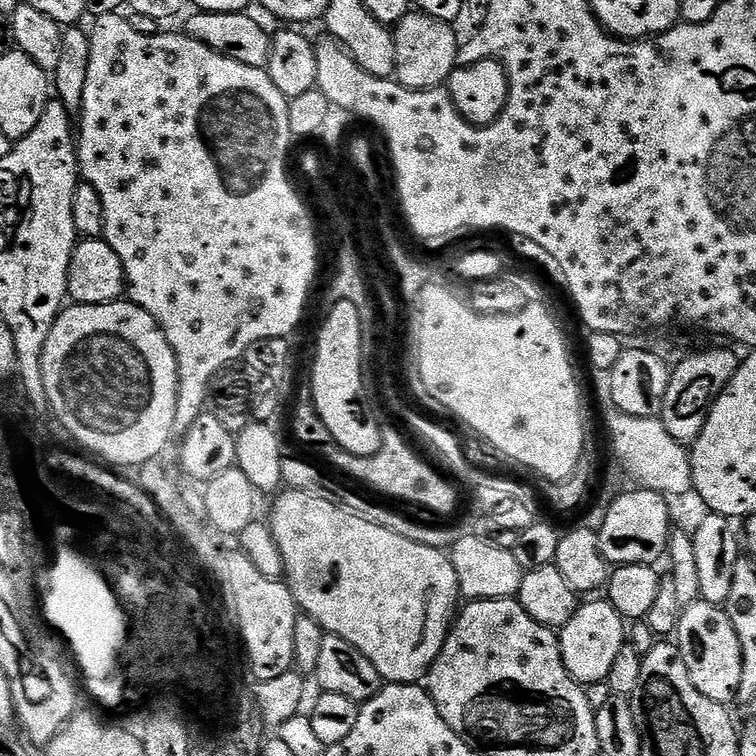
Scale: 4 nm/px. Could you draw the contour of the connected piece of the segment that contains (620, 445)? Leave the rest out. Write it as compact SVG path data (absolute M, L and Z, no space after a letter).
M611 411L608 430L614 452L625 472L637 487L651 492L663 492L666 496L686 494L693 489L692 461L689 449L670 437L659 417L634 418L633 415Z

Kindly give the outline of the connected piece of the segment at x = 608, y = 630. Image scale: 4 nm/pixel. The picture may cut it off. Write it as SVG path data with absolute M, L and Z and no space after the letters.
M606 598L589 600L592 600L589 604L581 603L577 607L576 613L570 618L570 622L566 622L558 632L564 669L581 686L603 685L610 674L610 666L614 666L618 654L626 646L626 640L624 640L626 621L624 617L618 614L618 610Z

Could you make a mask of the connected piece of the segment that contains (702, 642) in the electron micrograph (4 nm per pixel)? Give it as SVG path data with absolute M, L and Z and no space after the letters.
M702 599L687 605L680 616L674 640L680 646L682 658L686 658L686 670L690 670L694 686L698 686L706 698L725 706L731 705L731 700L737 699L739 683L742 682L743 660L738 634L725 609Z

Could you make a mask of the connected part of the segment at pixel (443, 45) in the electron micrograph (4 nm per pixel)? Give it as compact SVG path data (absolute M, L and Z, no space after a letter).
M410 10L394 26L396 38L395 79L404 88L439 88L458 64L458 47L450 24Z

